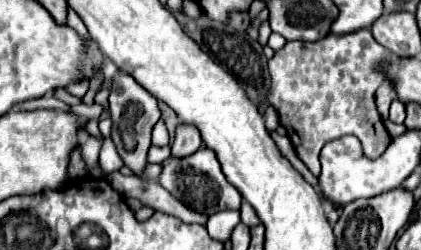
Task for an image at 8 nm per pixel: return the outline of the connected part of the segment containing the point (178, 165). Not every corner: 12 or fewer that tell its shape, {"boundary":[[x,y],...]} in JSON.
{"boundary":[[206,146],[162,162],[158,184],[212,216],[238,210],[240,192]]}

